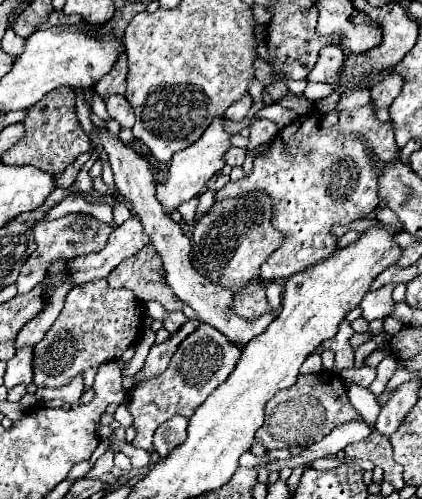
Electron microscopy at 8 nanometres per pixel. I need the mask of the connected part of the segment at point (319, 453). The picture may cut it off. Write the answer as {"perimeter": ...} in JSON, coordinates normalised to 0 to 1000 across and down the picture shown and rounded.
{"perimeter":[[[848,838],[839,846],[815,846],[806,854],[796,854],[796,862],[787,862],[768,882],[744,886],[739,894],[730,894],[716,910],[706,914],[687,914],[678,922],[654,922],[654,926],[630,926],[626,938],[635,946],[664,946],[668,938],[701,938],[701,934],[725,934],[749,918],[768,918],[773,910],[796,910],[810,898],[820,898],[825,890],[853,886],[863,878],[872,878],[886,866],[886,858],[863,842]]]}

